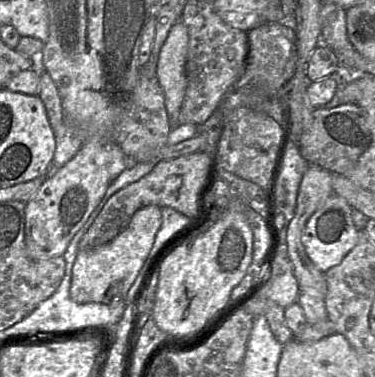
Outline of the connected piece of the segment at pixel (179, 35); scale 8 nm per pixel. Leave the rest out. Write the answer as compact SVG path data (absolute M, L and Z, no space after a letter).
M179 20L169 31L156 68L171 129L179 126L178 117L186 90L188 41L187 27Z

